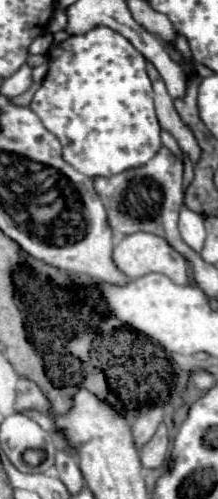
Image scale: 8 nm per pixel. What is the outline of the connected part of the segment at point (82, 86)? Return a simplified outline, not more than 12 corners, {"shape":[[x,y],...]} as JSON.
{"shape":[[96,27],[48,51],[30,109],[82,175],[162,147],[146,59]]}

